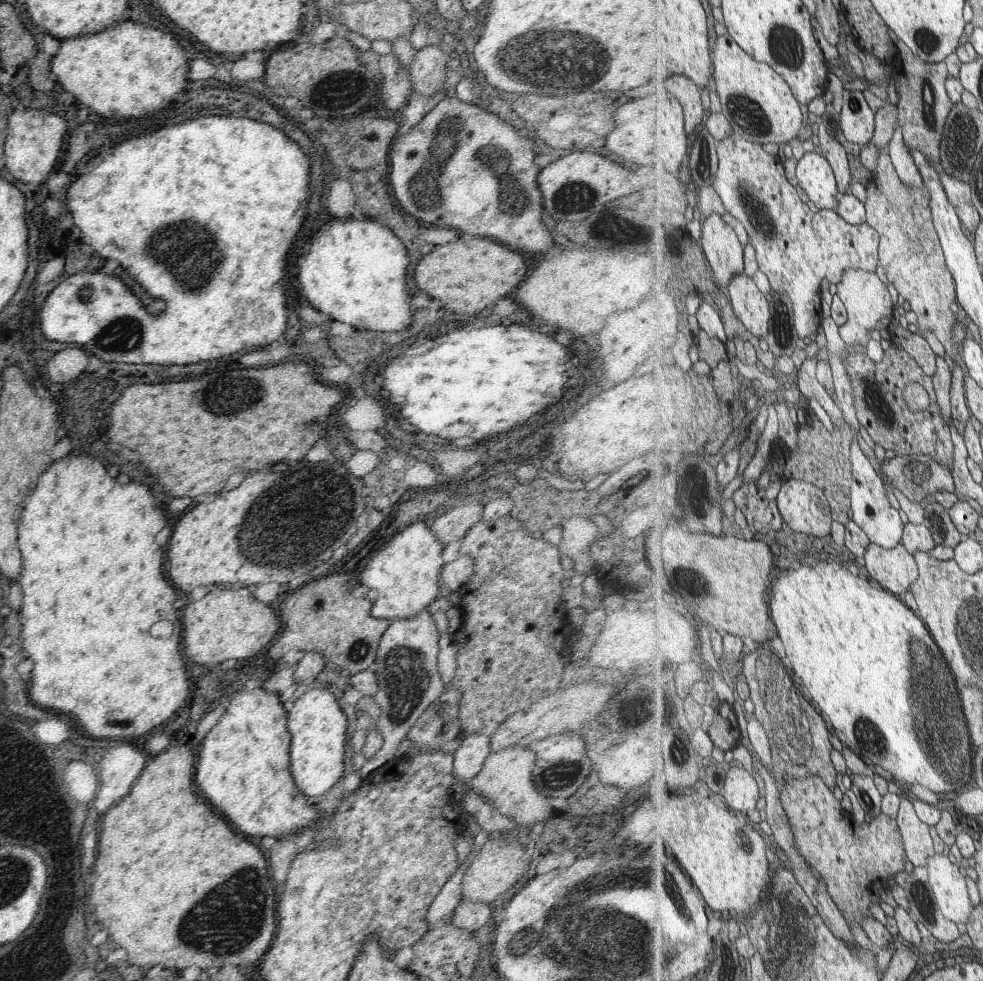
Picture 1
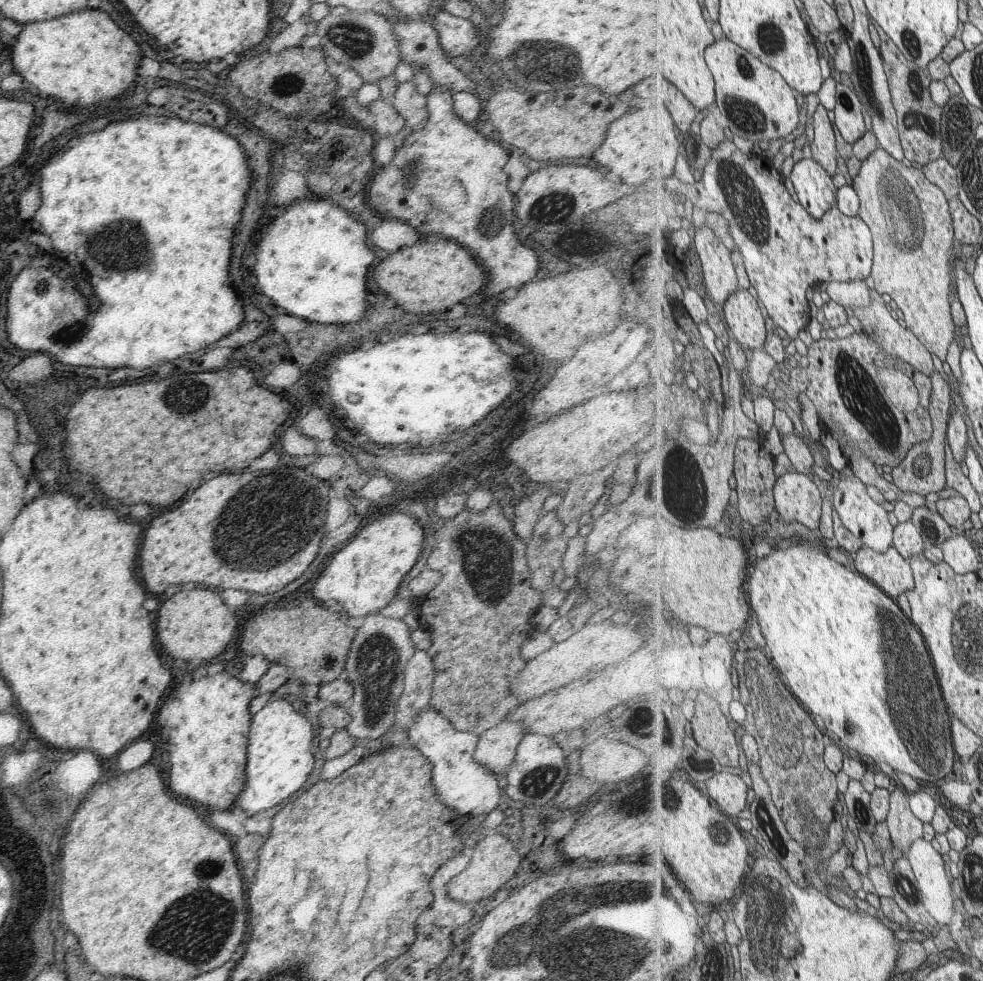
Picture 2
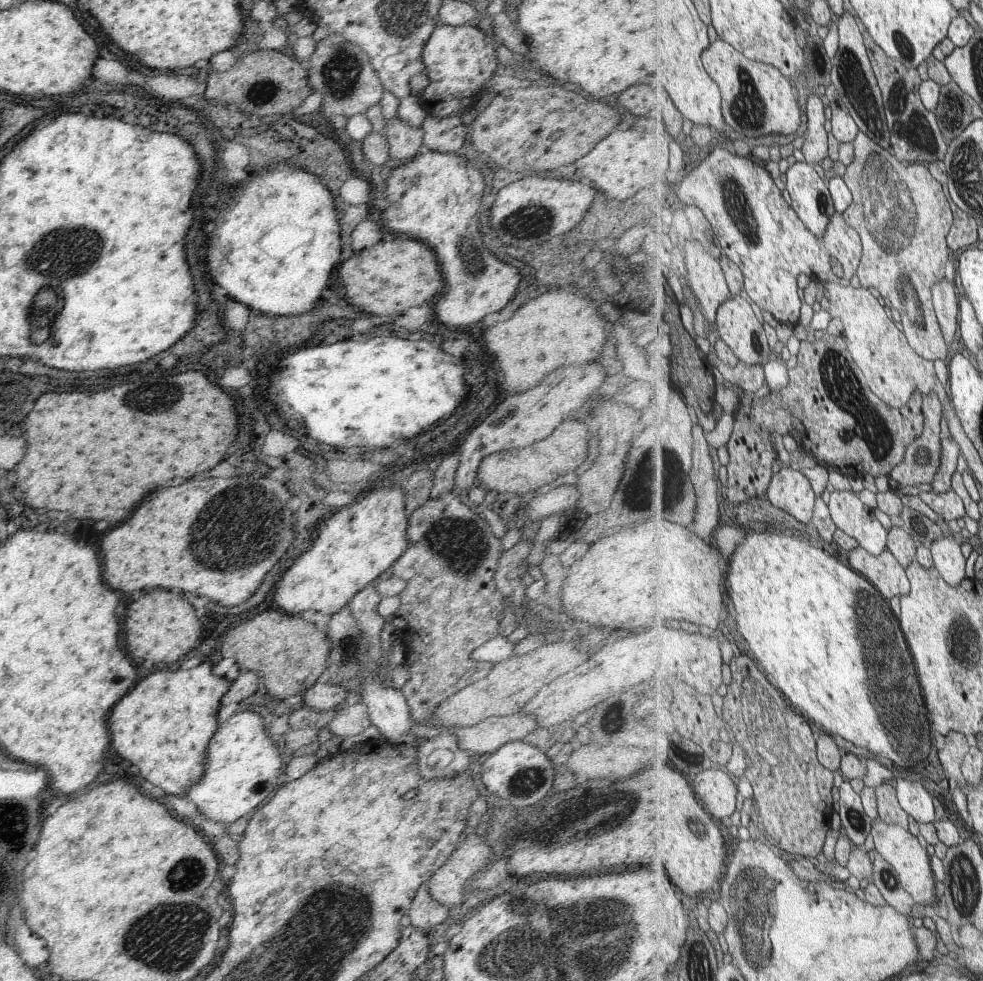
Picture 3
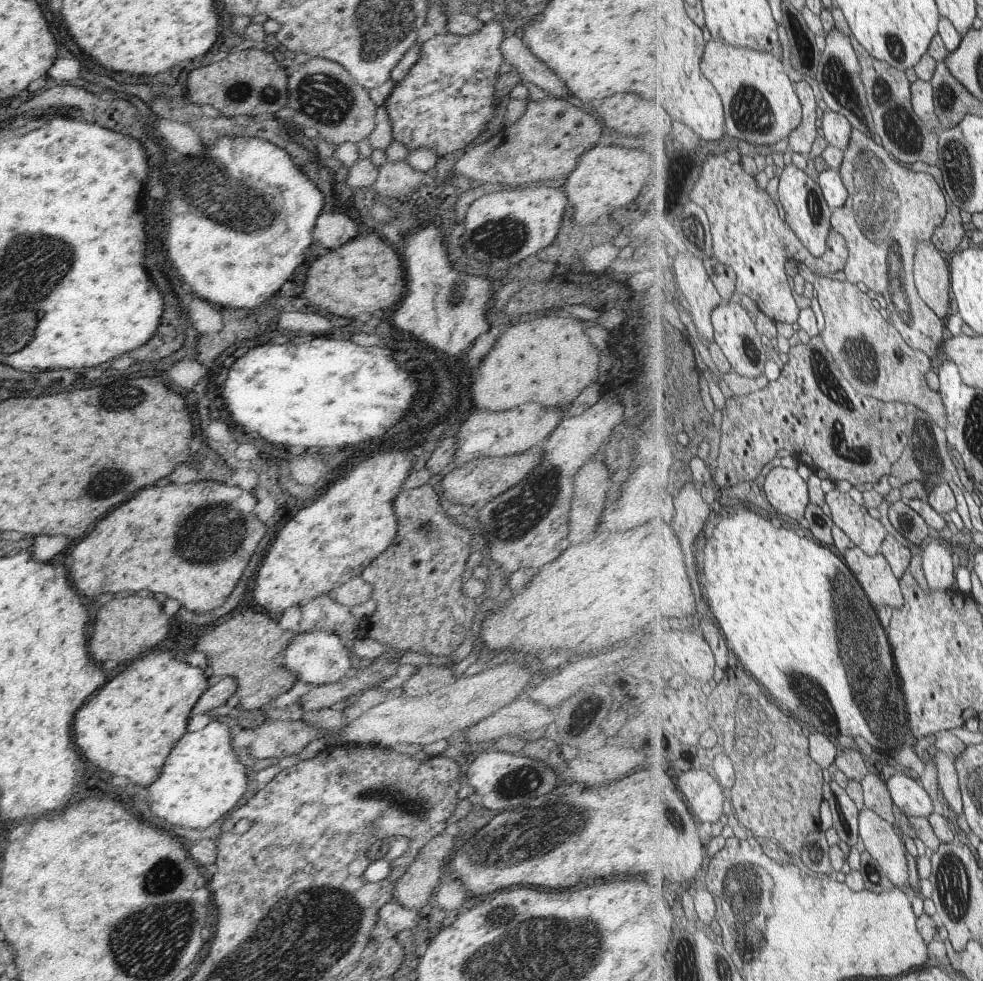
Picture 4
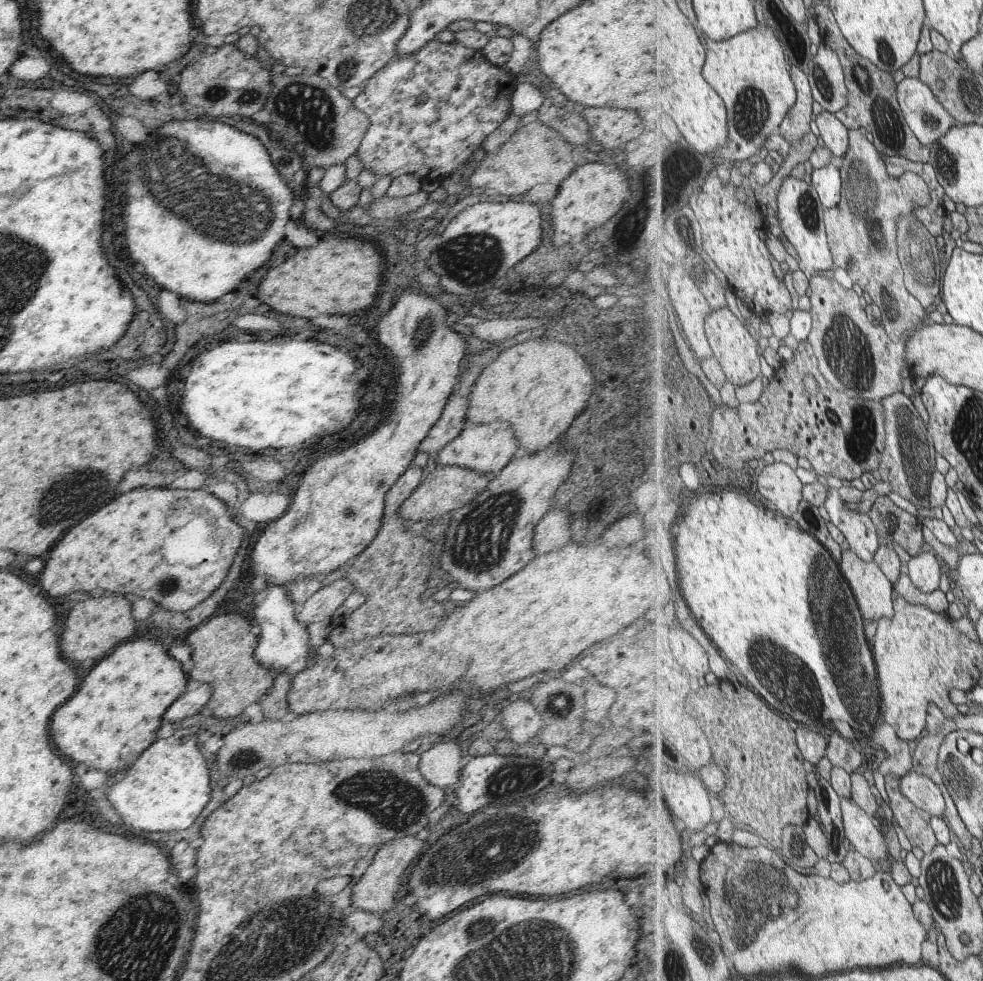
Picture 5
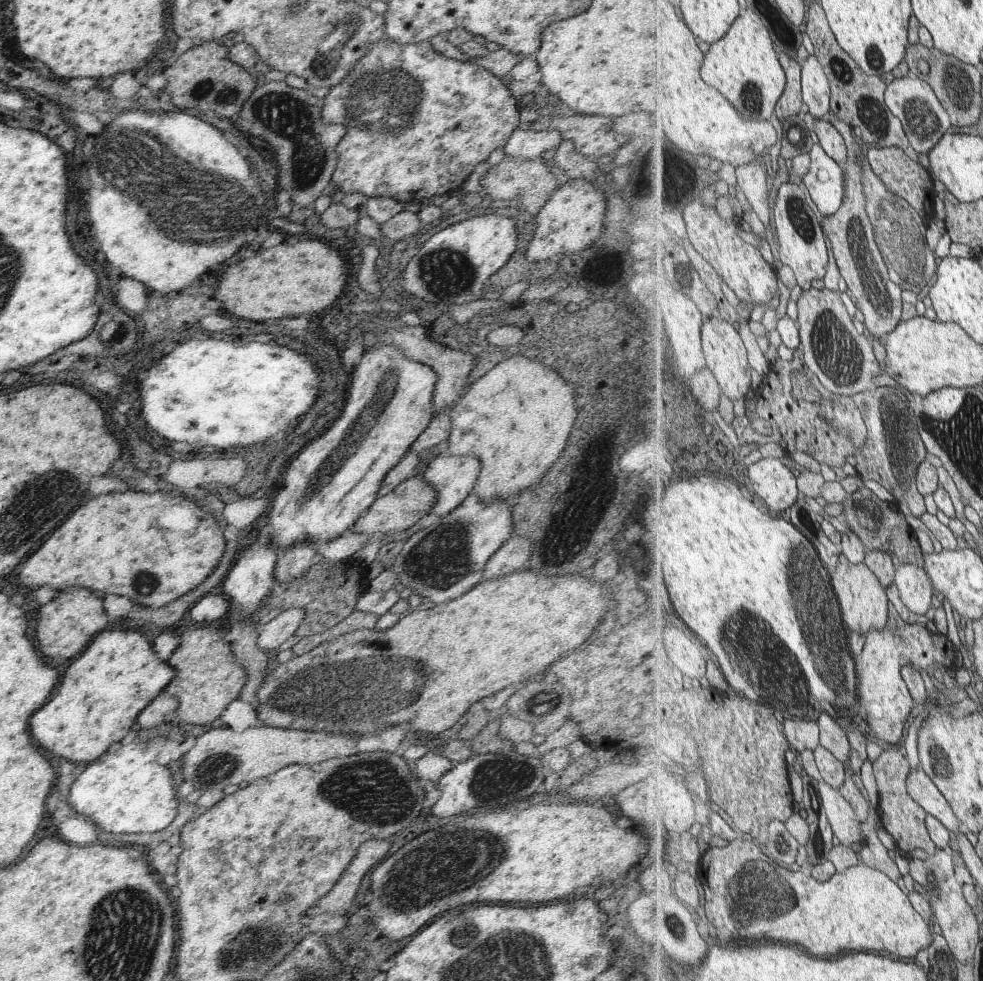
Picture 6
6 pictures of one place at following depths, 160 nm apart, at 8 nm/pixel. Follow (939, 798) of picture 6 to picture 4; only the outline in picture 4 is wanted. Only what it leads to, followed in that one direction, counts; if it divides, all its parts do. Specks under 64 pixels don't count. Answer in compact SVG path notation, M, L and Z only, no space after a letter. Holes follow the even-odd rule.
M907 771L895 773L887 780L894 804L906 816L931 816L933 814L932 794L920 781L914 780Z

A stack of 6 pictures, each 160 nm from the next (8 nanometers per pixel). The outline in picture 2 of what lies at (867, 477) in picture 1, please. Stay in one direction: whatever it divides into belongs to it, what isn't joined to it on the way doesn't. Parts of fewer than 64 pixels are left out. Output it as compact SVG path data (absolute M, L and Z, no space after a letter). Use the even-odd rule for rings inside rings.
M859 470L853 474L849 474L847 478L843 477L839 481L837 494L833 494L832 496L832 503L845 528L853 536L859 538L864 546L871 547L880 553L887 552L893 546L895 527L891 524L889 512L877 500L873 500L869 496L865 482L859 478Z

